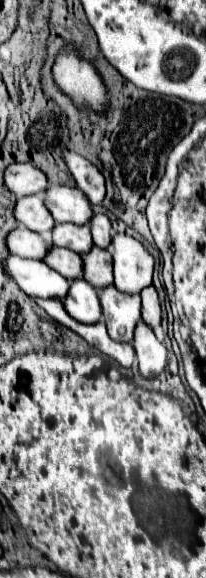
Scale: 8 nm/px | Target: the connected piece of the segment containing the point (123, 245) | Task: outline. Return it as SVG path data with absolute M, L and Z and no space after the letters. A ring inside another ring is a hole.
M115 234L111 248L117 290L137 294L151 284L153 256L143 248L139 240L127 234Z

